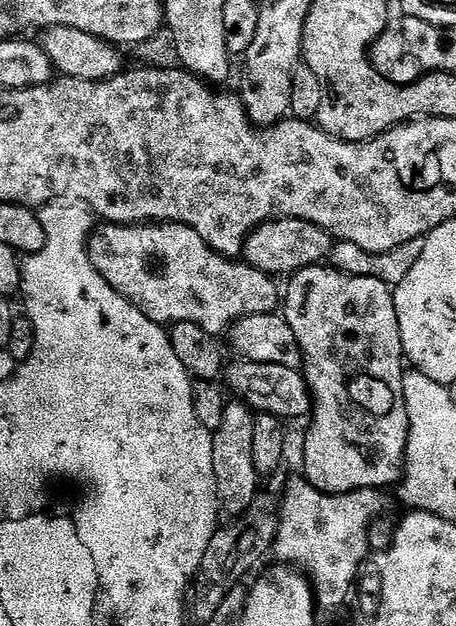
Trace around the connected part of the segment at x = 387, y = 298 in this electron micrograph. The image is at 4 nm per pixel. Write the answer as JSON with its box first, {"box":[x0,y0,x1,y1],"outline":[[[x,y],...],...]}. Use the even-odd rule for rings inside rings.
{"box":[295,266,409,494],"outline":[[[314,266],[305,268],[296,273],[295,280],[305,284],[305,324],[313,335],[317,344],[308,345],[307,360],[313,363],[313,376],[311,392],[315,397],[315,407],[311,412],[313,420],[313,433],[309,432],[305,441],[305,467],[304,475],[309,483],[316,486],[320,492],[340,494],[342,492],[357,492],[361,488],[375,488],[385,490],[388,484],[396,485],[402,479],[407,467],[407,453],[409,450],[409,410],[405,401],[405,378],[407,375],[407,357],[405,343],[401,337],[401,322],[397,313],[397,297],[390,285],[384,284],[377,276],[352,276],[332,266]]]}

